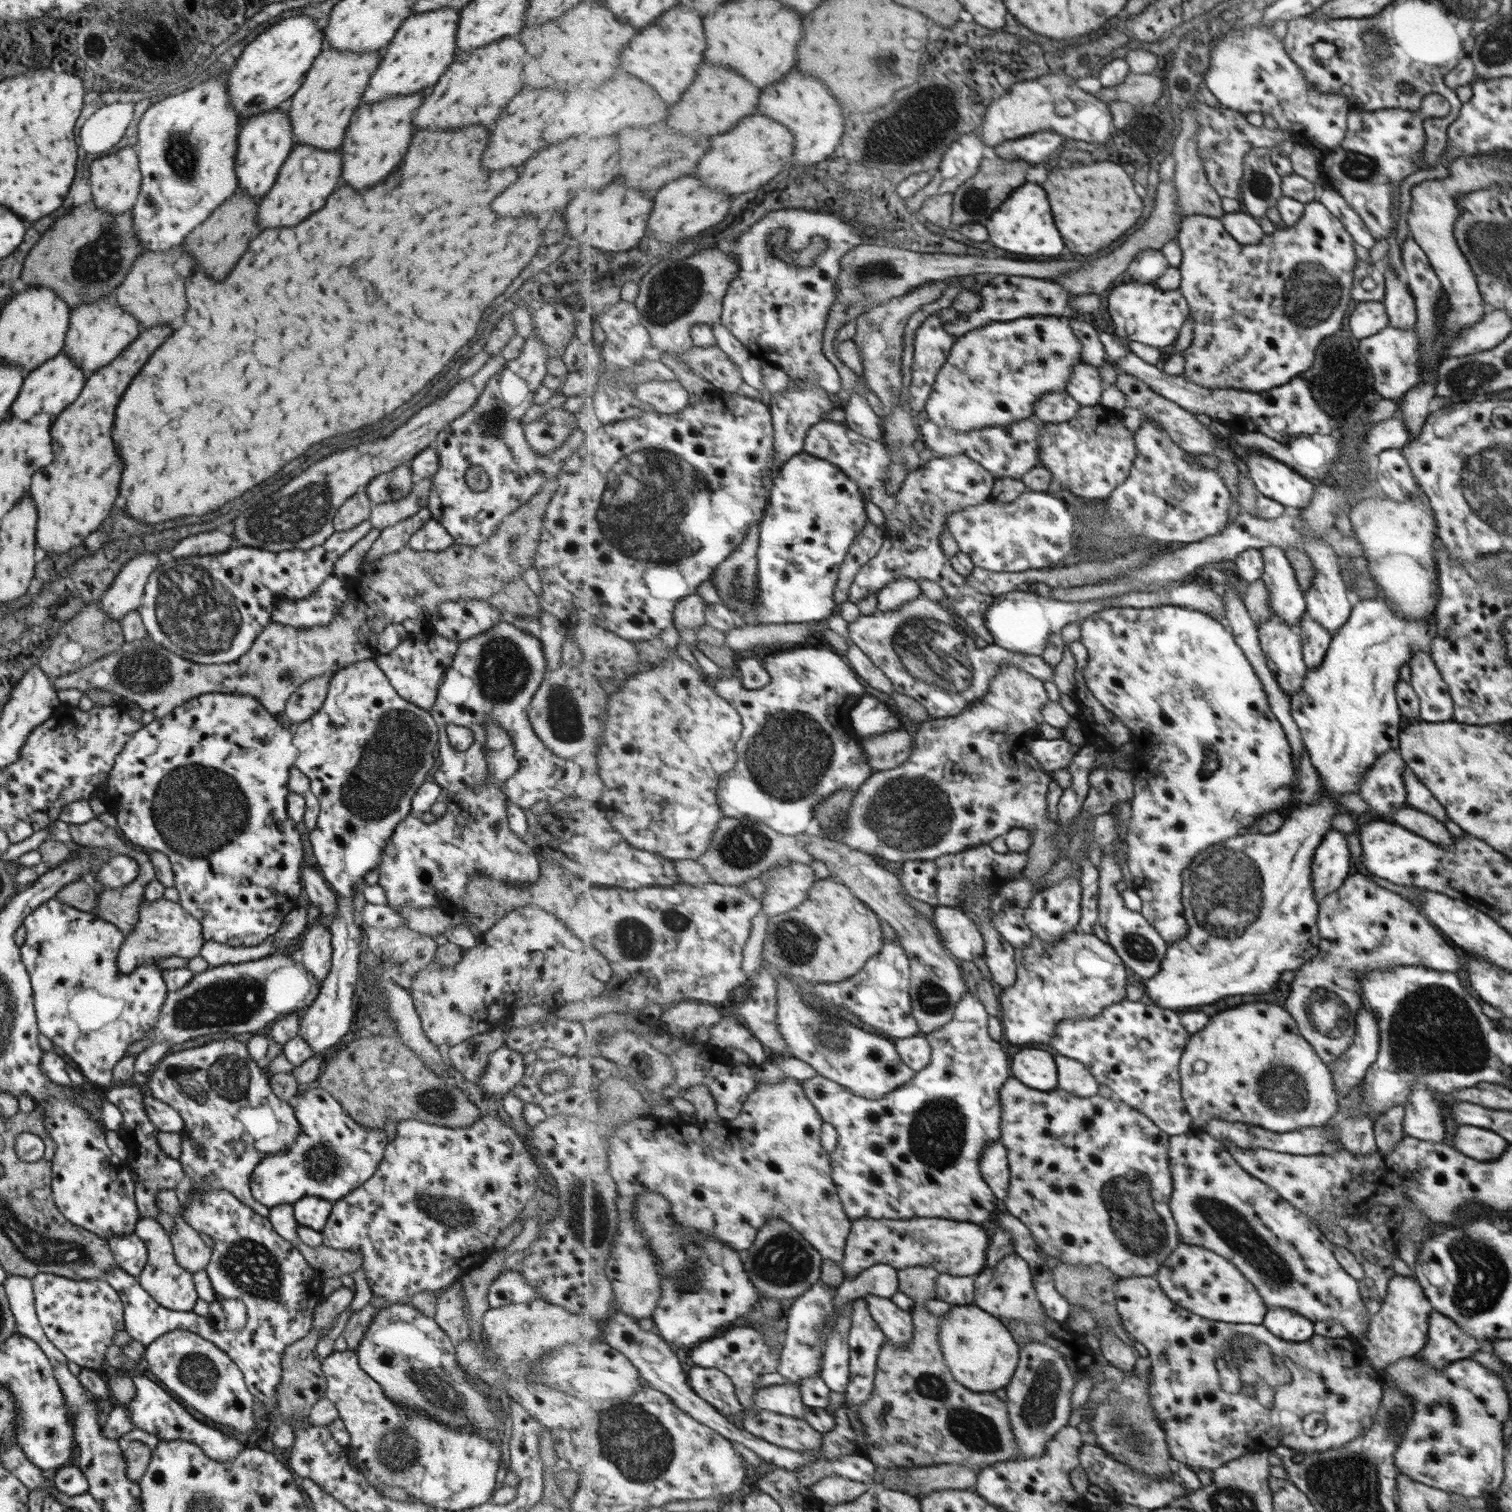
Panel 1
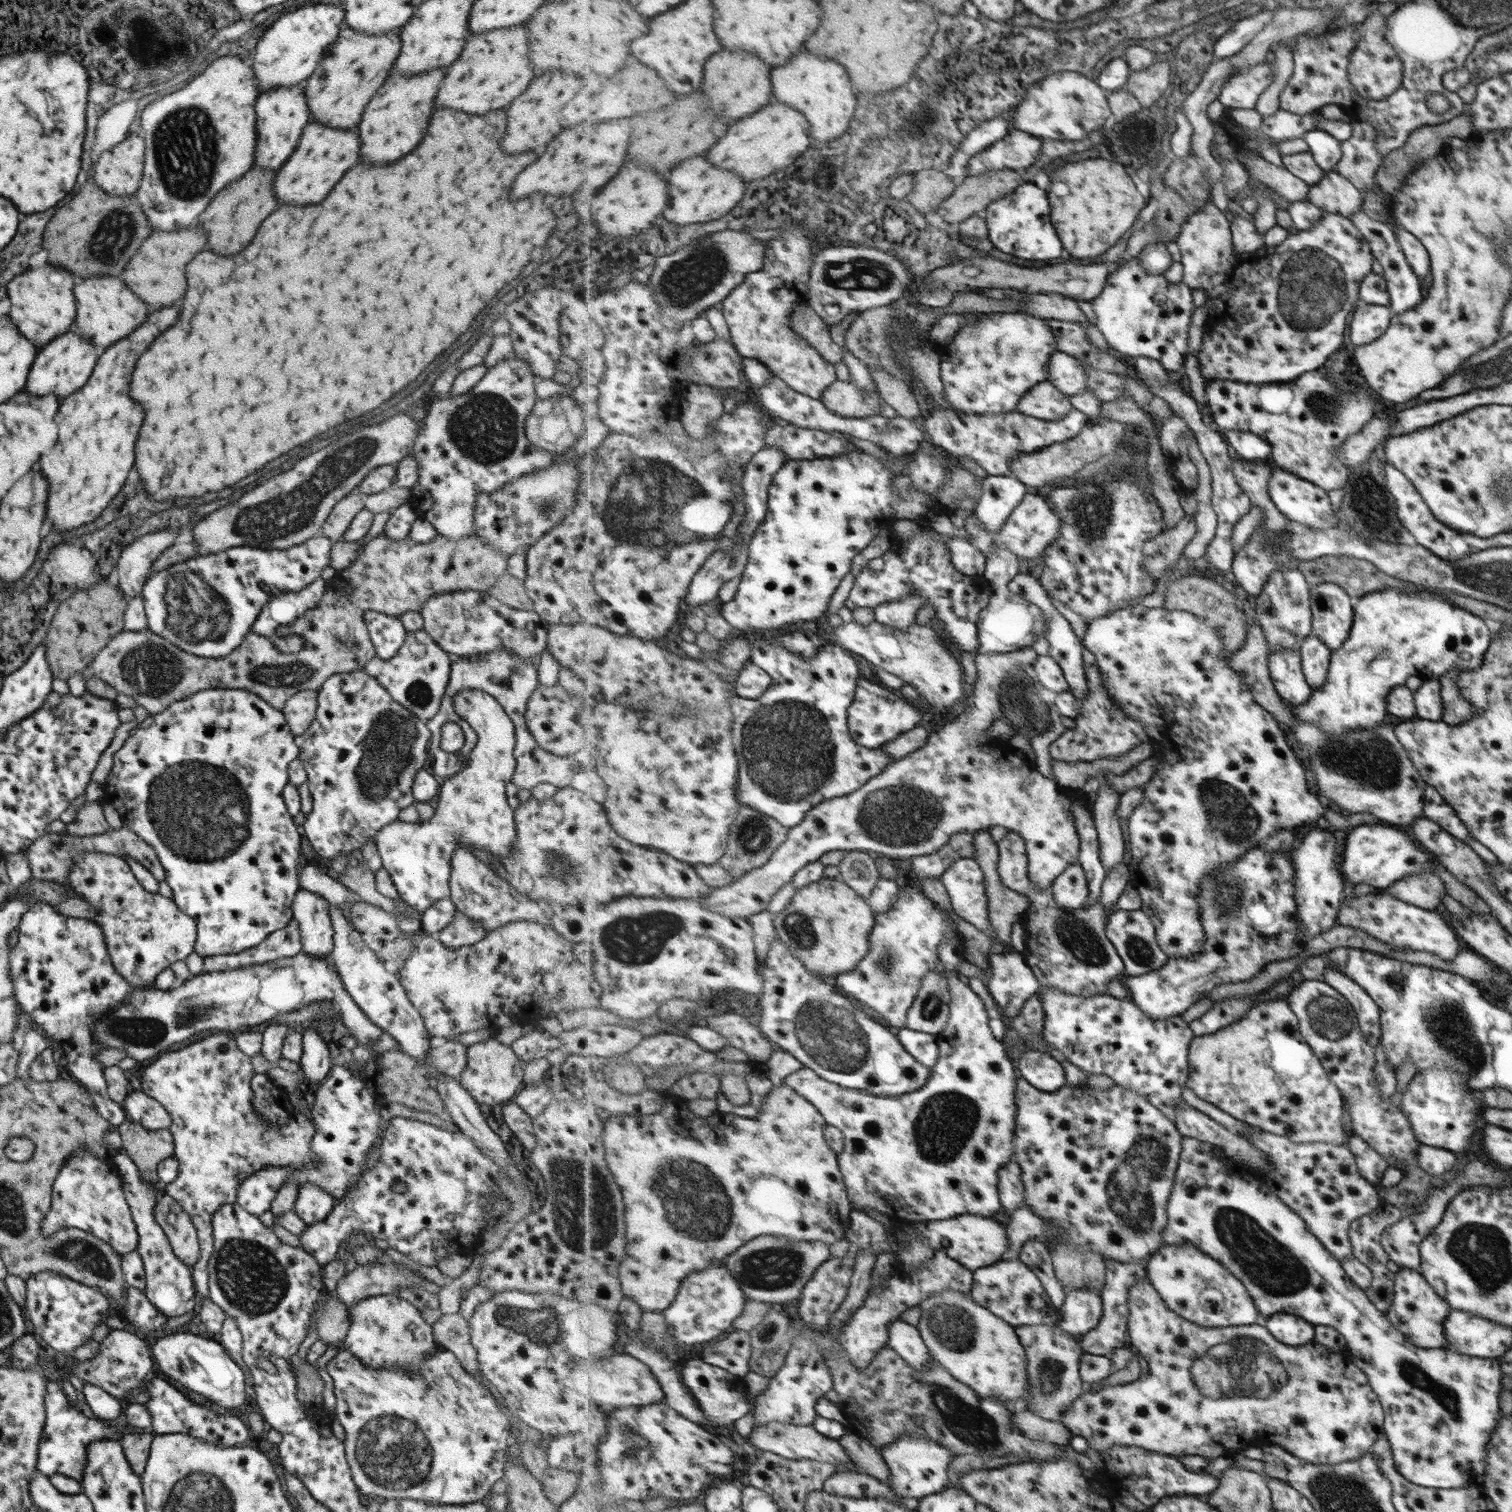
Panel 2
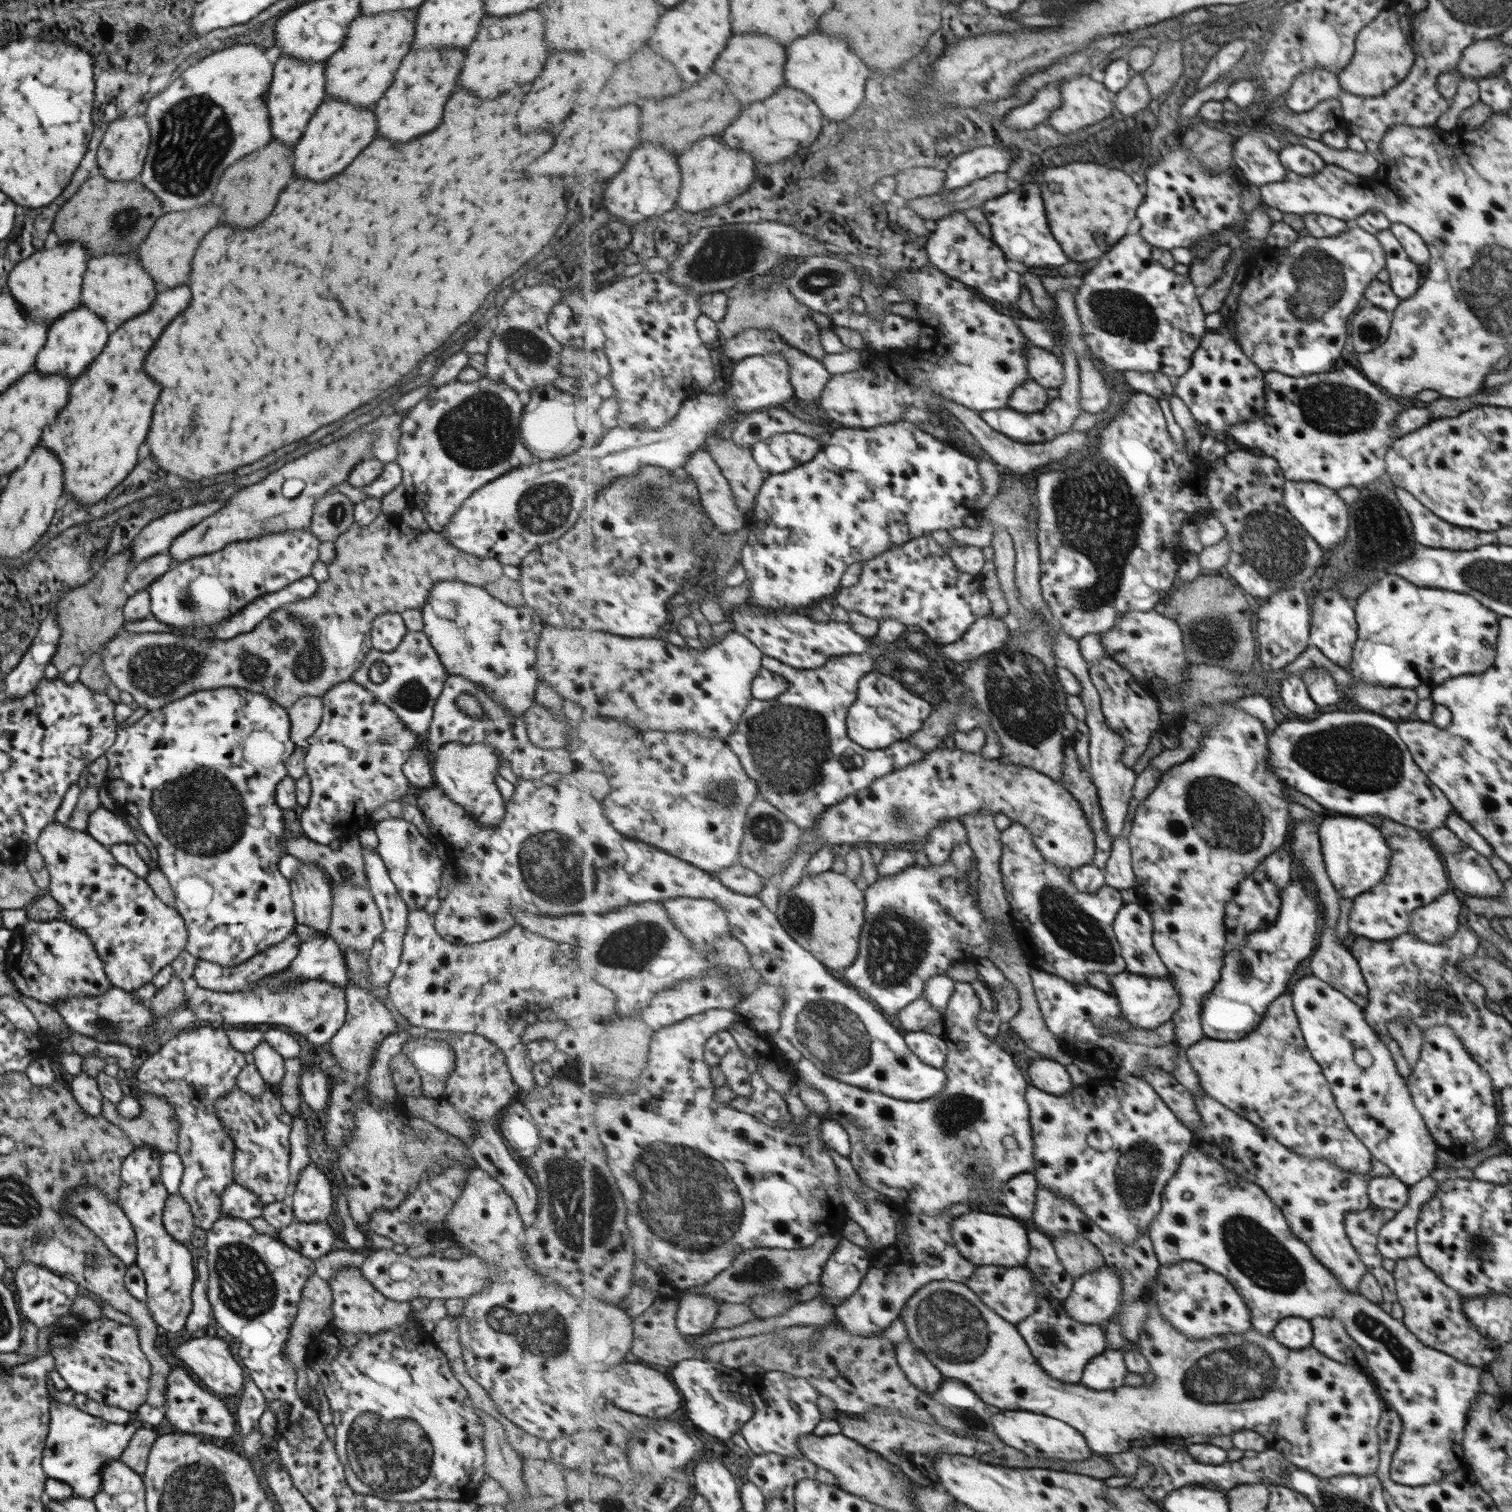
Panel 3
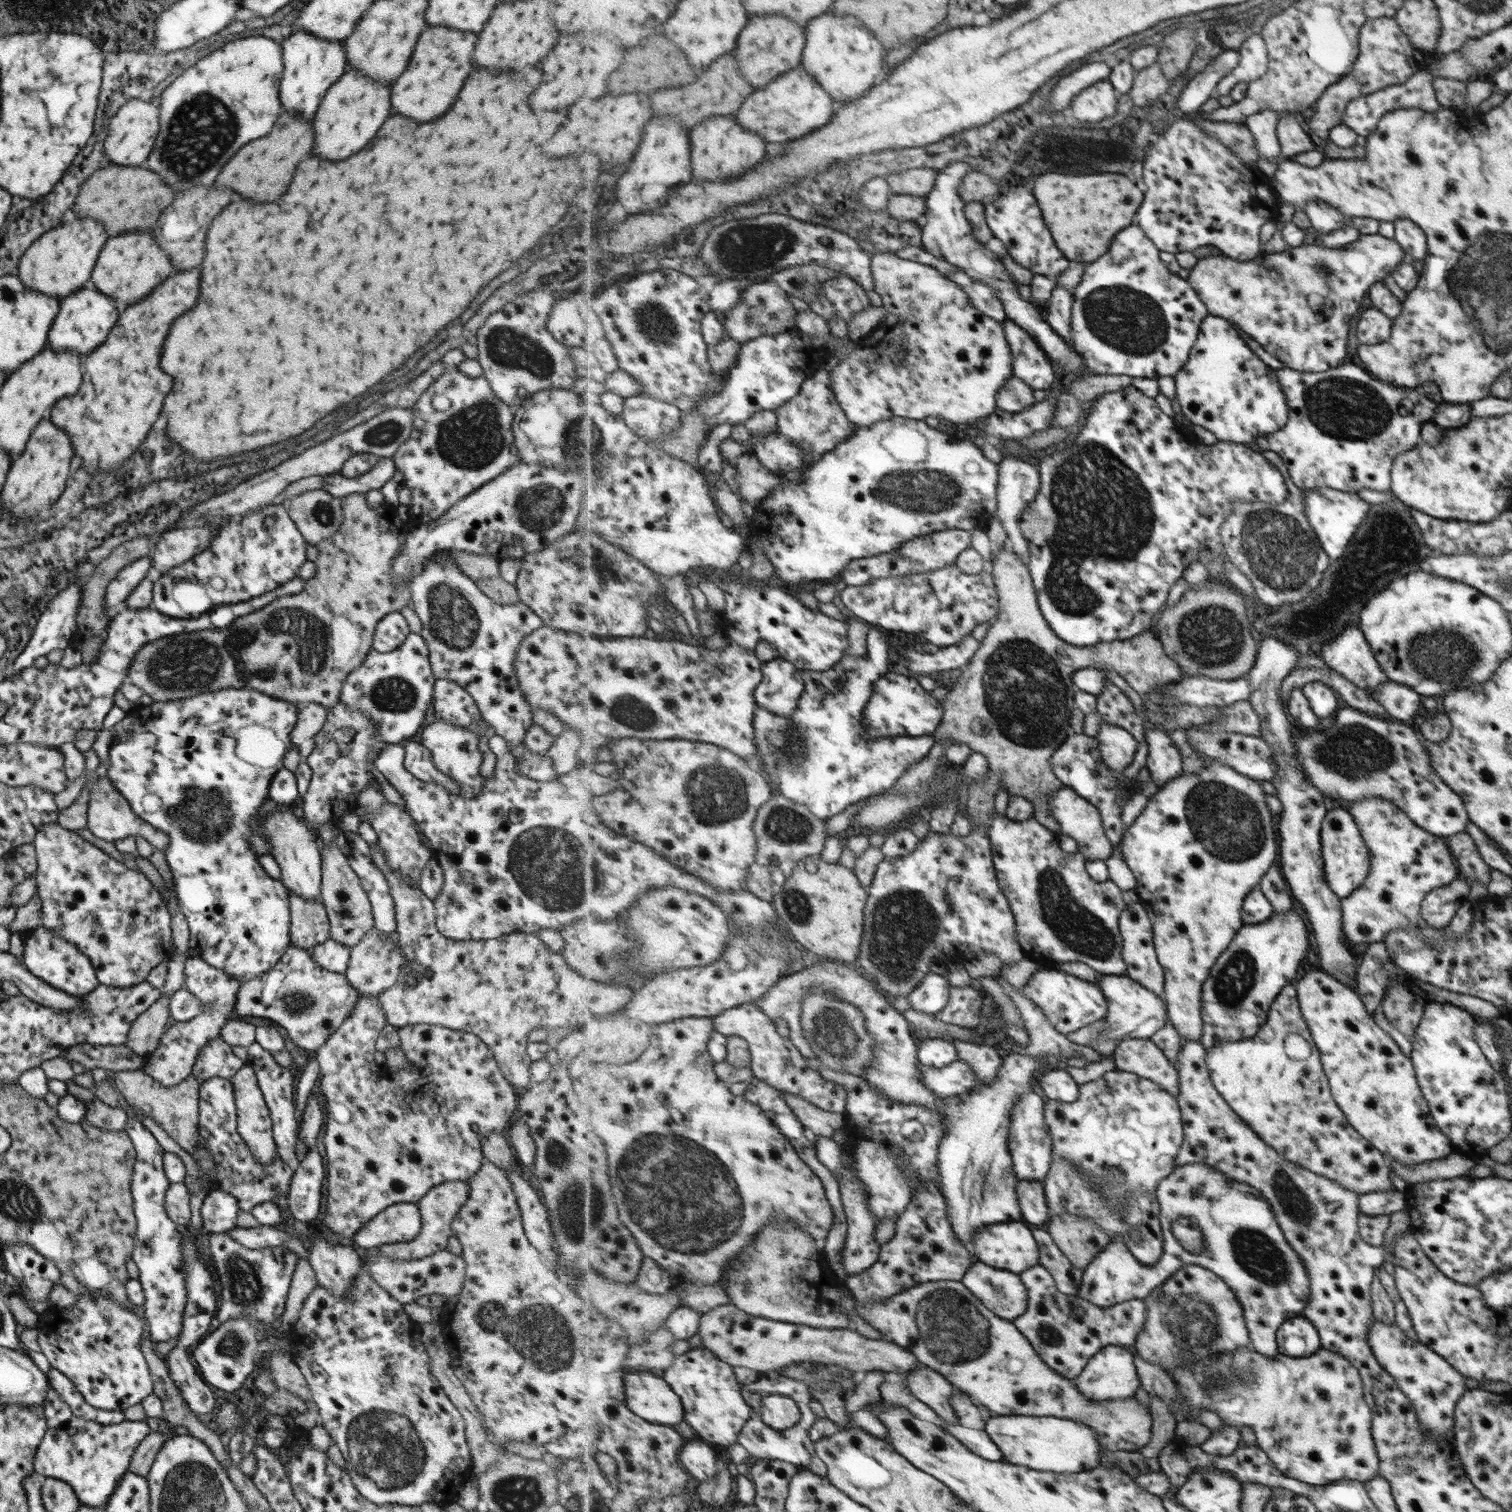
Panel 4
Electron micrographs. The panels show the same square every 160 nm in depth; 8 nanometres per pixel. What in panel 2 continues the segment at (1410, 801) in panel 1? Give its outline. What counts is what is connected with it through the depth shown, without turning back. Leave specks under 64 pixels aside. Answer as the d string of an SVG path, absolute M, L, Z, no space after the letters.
M1429 791L1423 806L1423 816L1435 822L1441 829L1459 841L1467 841L1469 832L1463 826L1463 822L1455 816L1455 812L1443 802L1438 795Z

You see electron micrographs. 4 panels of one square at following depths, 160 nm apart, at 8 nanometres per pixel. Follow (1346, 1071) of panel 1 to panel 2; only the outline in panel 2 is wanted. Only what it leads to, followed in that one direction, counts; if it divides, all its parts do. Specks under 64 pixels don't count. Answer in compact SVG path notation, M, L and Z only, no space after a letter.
M1325 967L1323 970L1323 982L1329 983L1339 994L1347 998L1347 1002L1354 1006L1358 1015L1359 1028L1366 1035L1366 1041L1374 1048L1379 1042L1380 1028L1378 1019L1378 1006L1373 999L1349 977L1342 975L1340 970L1333 967Z

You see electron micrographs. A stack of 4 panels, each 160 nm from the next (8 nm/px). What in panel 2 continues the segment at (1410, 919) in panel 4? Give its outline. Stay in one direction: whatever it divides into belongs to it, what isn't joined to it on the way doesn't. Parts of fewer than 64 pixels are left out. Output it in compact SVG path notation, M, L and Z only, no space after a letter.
M1431 872L1414 874L1395 881L1393 885L1386 886L1379 891L1393 895L1403 902L1411 903L1413 906L1423 907L1423 910L1437 908L1439 898L1445 894L1443 883Z

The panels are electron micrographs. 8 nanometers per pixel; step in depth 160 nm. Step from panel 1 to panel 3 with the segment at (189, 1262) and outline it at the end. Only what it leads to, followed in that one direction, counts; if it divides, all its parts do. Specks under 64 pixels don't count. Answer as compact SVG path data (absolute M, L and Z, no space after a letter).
M179 1193L168 1195L162 1210L161 1220L165 1230L177 1242L189 1246L189 1238L194 1229L192 1212Z

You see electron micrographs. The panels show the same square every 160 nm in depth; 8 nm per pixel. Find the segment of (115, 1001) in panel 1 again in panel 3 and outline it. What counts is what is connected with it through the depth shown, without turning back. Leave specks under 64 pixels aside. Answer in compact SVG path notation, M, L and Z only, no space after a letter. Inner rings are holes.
M60 918L48 922L27 920L21 924L19 942L9 944L3 963L15 995L34 998L51 1008L57 1001L99 996L111 987L91 939ZM80 1071L71 1078L68 1089L70 1090L71 1096L75 1099L77 1106L85 1114L91 1116L103 1115L103 1098L93 1077L85 1075L83 1071Z

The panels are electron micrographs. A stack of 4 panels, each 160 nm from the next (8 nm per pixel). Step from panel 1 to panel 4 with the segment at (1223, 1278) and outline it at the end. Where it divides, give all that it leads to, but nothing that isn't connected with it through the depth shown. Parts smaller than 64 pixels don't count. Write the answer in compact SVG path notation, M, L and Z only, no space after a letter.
M1183 1264L1178 1273L1144 1300L1150 1313L1136 1350L1139 1356L1168 1372L1182 1364L1183 1344L1200 1357L1247 1348L1249 1336L1243 1306L1235 1292L1207 1267Z

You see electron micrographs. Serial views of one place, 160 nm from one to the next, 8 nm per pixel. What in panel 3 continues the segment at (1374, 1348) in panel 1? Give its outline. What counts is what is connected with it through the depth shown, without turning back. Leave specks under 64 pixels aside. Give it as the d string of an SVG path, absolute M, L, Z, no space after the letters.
M1418 1255L1397 1259L1392 1272L1395 1290L1398 1291L1398 1304L1403 1312L1403 1322L1427 1347L1446 1352L1459 1362L1470 1363L1482 1368L1498 1358L1499 1348L1491 1347L1487 1338L1479 1334L1475 1325L1465 1316L1462 1296L1446 1286L1438 1275L1422 1263Z

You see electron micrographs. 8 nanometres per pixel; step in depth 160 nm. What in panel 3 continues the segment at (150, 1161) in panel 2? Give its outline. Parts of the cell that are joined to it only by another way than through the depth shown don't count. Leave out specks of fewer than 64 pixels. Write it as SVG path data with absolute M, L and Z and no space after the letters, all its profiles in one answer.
M138 1090L135 1097L140 1104L140 1115L135 1118L129 1120L121 1118L116 1113L115 1105L105 1099L102 1100L103 1116L109 1122L117 1125L127 1135L127 1138L134 1144L134 1148L145 1145L155 1150L159 1149L161 1154L176 1152L179 1121L176 1119L174 1108L165 1099L147 1091Z

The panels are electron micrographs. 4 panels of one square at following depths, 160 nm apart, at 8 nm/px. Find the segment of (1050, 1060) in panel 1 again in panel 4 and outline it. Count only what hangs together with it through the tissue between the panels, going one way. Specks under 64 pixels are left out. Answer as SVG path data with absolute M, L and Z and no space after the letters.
M1065 1069L1047 1071L1038 1082L1045 1096L1051 1100L1073 1103L1080 1097L1080 1085Z

